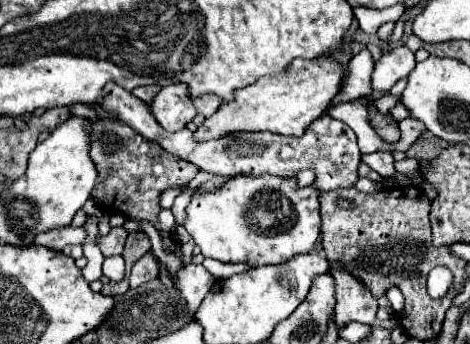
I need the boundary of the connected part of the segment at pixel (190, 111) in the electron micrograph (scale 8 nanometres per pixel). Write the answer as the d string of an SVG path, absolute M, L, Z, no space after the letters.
M184 84L164 86L152 100L150 112L166 132L178 132L196 116Z

